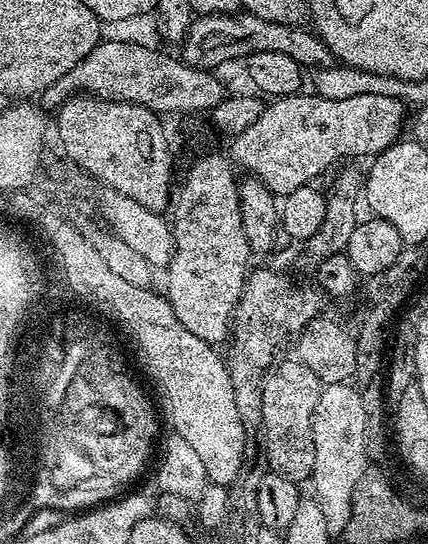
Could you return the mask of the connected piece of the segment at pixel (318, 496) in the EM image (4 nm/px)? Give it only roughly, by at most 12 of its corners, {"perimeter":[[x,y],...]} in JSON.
{"perimeter":[[351,383],[313,412],[310,484],[326,521],[351,518],[367,413]]}

